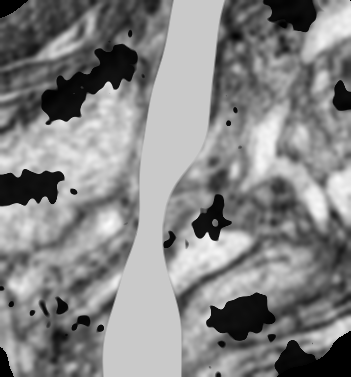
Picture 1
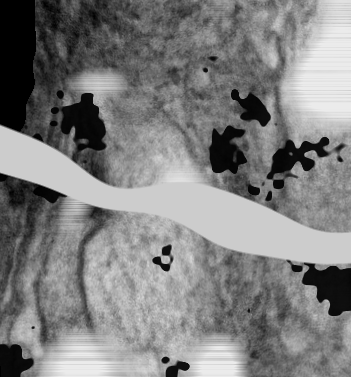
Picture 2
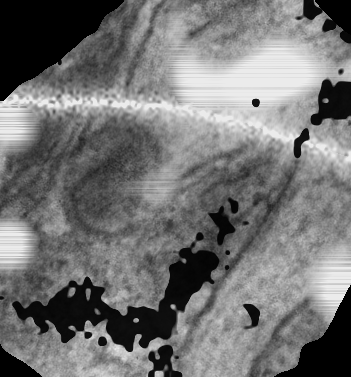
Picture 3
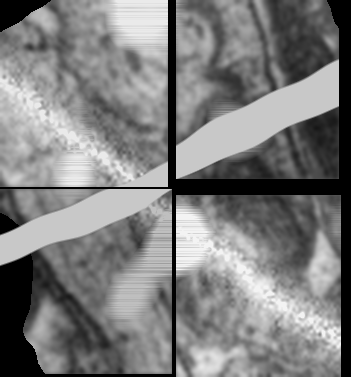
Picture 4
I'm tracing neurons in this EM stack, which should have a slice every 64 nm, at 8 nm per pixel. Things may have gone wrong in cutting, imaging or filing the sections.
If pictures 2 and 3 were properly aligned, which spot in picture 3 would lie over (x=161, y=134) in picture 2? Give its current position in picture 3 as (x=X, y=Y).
(x=158, y=168)

